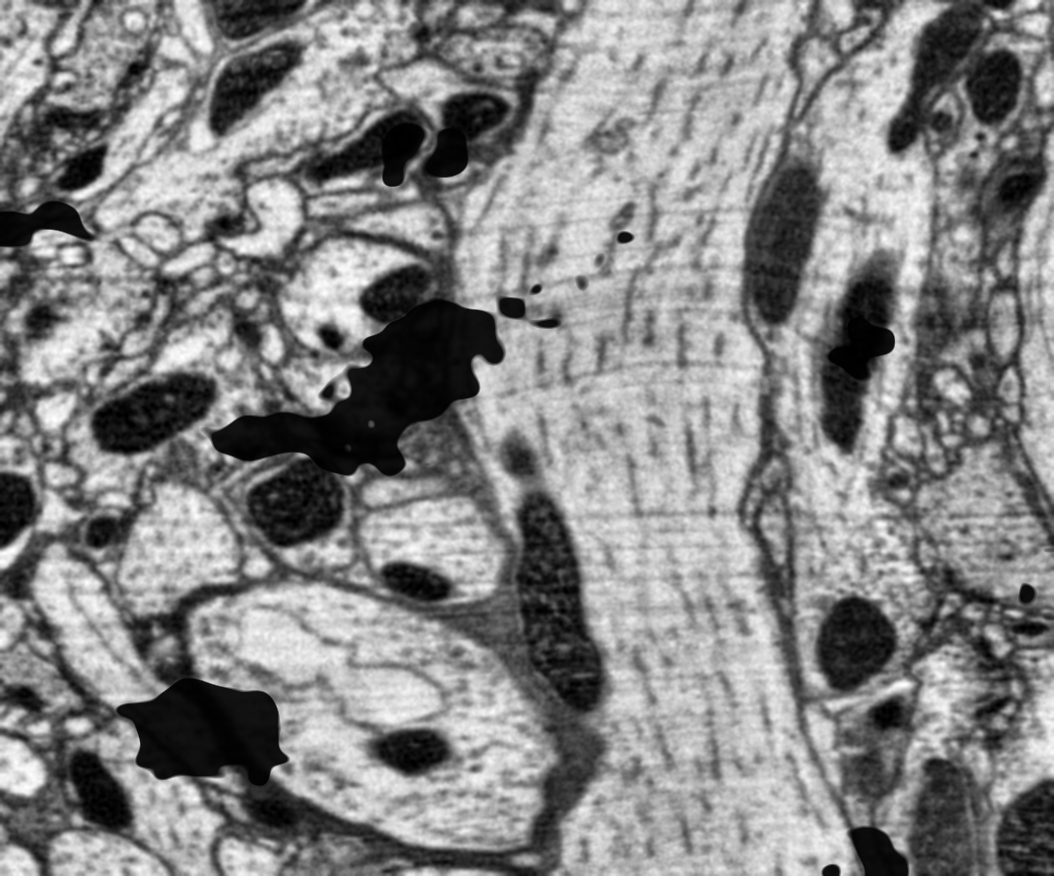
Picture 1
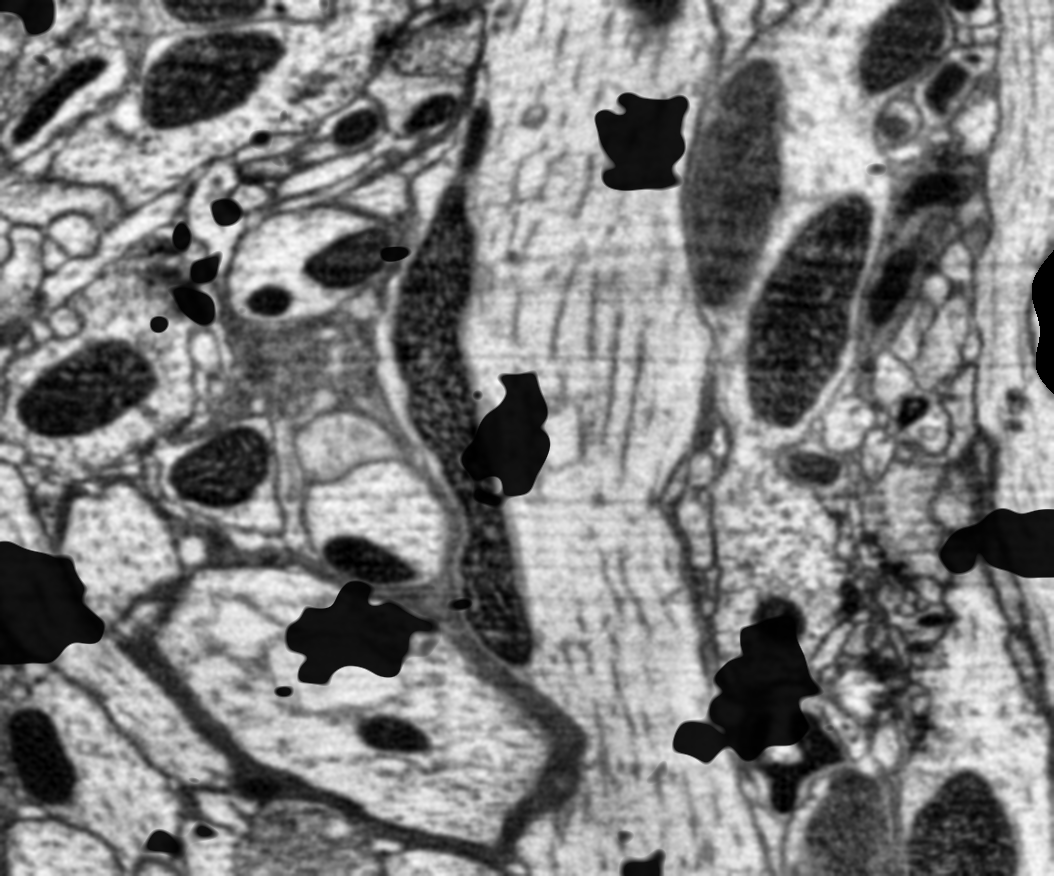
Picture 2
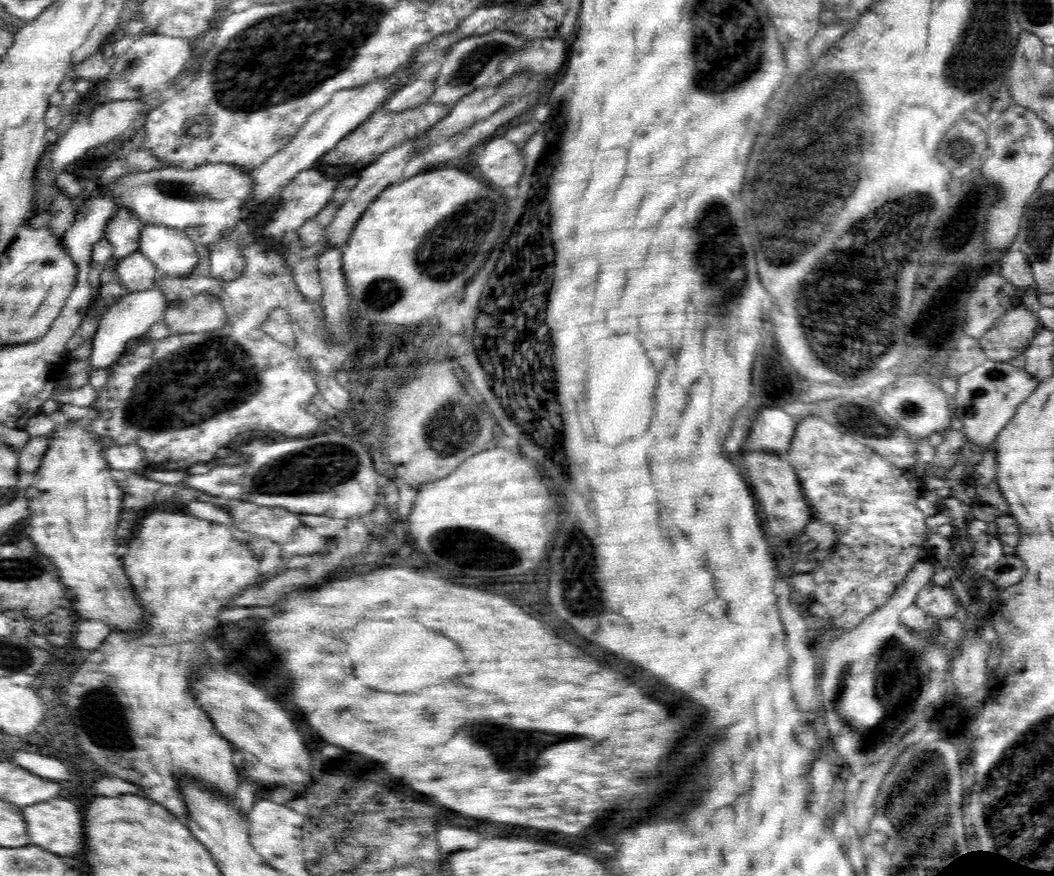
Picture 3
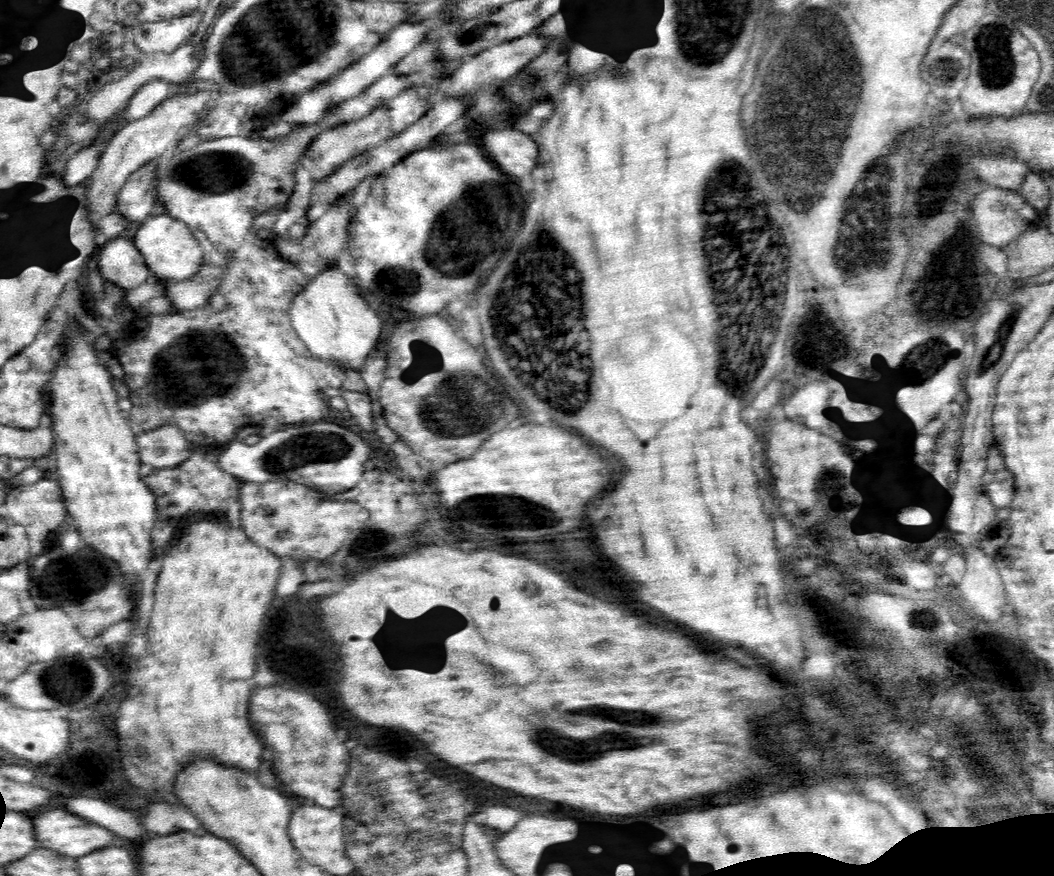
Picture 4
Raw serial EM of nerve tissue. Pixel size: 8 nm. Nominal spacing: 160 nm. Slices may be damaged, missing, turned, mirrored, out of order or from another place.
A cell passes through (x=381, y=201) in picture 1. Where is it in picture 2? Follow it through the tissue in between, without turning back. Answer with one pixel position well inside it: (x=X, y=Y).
(x=246, y=197)

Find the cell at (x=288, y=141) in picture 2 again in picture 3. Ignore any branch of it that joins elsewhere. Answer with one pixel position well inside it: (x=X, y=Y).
(x=413, y=94)

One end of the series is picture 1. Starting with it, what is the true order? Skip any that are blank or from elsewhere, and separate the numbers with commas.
1, 2, 3, 4

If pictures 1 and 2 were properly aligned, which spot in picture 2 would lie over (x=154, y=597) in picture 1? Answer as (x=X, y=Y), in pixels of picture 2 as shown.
(x=97, y=573)

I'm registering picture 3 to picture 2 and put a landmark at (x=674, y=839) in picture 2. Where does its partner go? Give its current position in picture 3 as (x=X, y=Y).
(x=760, y=810)

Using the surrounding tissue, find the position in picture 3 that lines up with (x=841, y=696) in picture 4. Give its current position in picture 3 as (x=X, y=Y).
(x=800, y=738)

